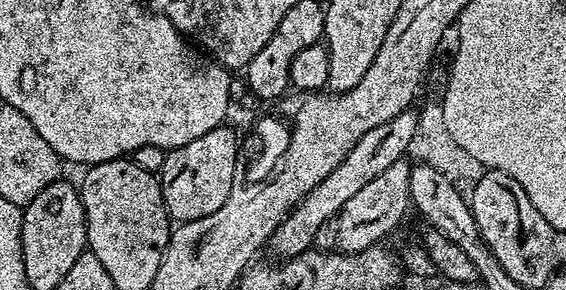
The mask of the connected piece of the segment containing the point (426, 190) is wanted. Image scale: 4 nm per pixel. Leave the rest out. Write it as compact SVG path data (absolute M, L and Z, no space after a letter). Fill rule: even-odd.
M420 163L412 167L409 183L411 204L415 209L417 207L421 215L428 221L426 223L431 228L442 232L446 238L460 247L464 254L470 258L478 272L480 271L480 255L488 255L488 259L492 259L492 271L504 273L505 270L499 264L494 253L490 252L490 247L481 241L480 231L473 219L469 202L465 199L465 196L463 199L455 187L453 180L449 180L430 165Z

